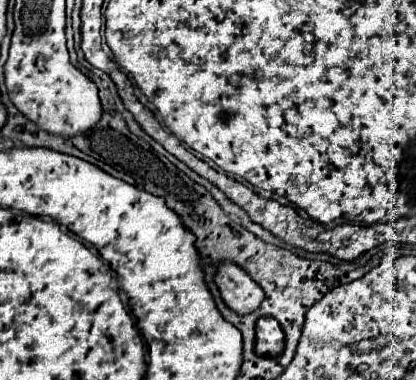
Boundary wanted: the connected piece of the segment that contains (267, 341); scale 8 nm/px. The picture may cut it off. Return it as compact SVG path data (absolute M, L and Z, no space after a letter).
M263 317L257 321L257 337L255 337L255 353L263 357L277 357L285 349L285 333L281 325L271 319Z

